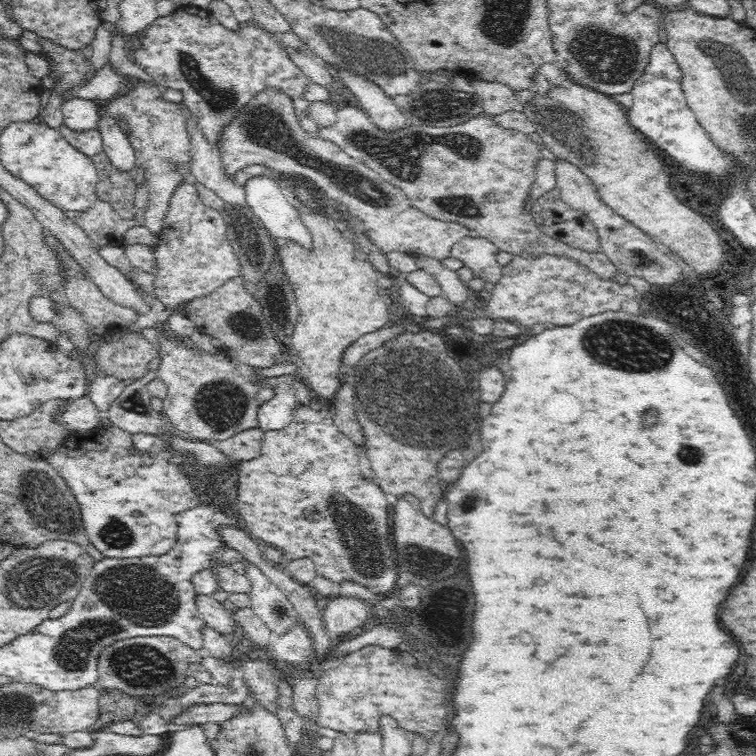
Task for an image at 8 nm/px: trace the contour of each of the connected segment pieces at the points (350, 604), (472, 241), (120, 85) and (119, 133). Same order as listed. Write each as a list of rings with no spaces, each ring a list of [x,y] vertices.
[[[332,596],[321,614],[329,640],[348,634],[356,626],[368,625],[366,616],[371,605],[358,597]]]
[[[470,234],[452,246],[451,256],[464,262],[475,276],[494,283],[501,274],[501,265],[496,260],[500,249],[488,239]]]
[[[110,61],[104,68],[96,70],[96,74],[78,90],[76,96],[102,104],[126,93],[133,83],[131,78],[116,73]]]
[[[104,113],[98,120],[97,127],[100,130],[103,153],[110,159],[110,163],[118,171],[134,173],[135,150],[128,136],[119,127],[117,119]]]

